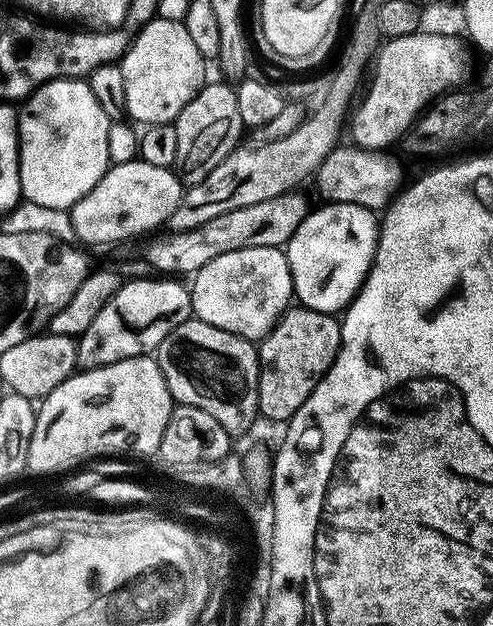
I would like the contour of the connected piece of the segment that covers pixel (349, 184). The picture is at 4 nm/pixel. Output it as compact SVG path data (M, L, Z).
M355 144L347 145L337 145L330 156L322 160L314 175L317 192L325 203L362 204L367 210L383 211L401 189L399 164L379 150L361 150Z

